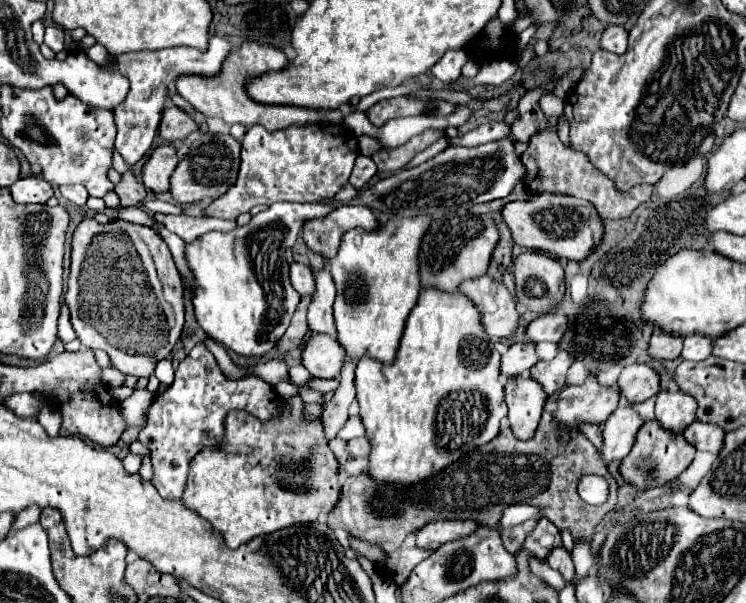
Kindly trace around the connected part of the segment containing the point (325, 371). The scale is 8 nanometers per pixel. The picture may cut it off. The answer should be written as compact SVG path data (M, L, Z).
M328 334L310 336L302 350L302 366L316 378L334 378L344 364L344 352L336 338Z

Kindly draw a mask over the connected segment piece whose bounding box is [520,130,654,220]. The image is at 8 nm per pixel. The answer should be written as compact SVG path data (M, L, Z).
M544 130L544 132L536 132L530 142L526 152L520 156L524 168L526 168L526 178L524 184L532 190L532 192L558 192L558 194L566 194L566 196L574 196L574 198L582 198L588 200L590 204L594 204L594 208L598 210L598 216L602 220L618 220L618 218L628 218L642 202L646 202L652 194L650 184L638 184L628 192L620 192L616 188L616 184L602 176L602 172L598 172L588 160L586 156L582 156L580 152L574 152L570 148L566 148L558 134L554 130Z

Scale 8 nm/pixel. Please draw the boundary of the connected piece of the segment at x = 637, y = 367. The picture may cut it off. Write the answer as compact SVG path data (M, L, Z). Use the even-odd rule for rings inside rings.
M632 364L622 370L616 386L628 404L636 404L660 392L660 378L648 364Z

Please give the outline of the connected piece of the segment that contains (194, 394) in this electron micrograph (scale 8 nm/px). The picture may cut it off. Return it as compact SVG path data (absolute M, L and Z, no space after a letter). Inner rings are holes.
M198 342L190 354L176 368L174 382L154 398L148 410L148 422L140 430L138 440L150 450L152 458L152 486L166 500L178 500L186 482L188 462L196 452L204 448L220 448L224 442L224 420L230 410L246 410L262 422L278 418L282 410L282 400L276 396L274 388L262 378L246 376L240 380L228 380L214 354L206 344Z

